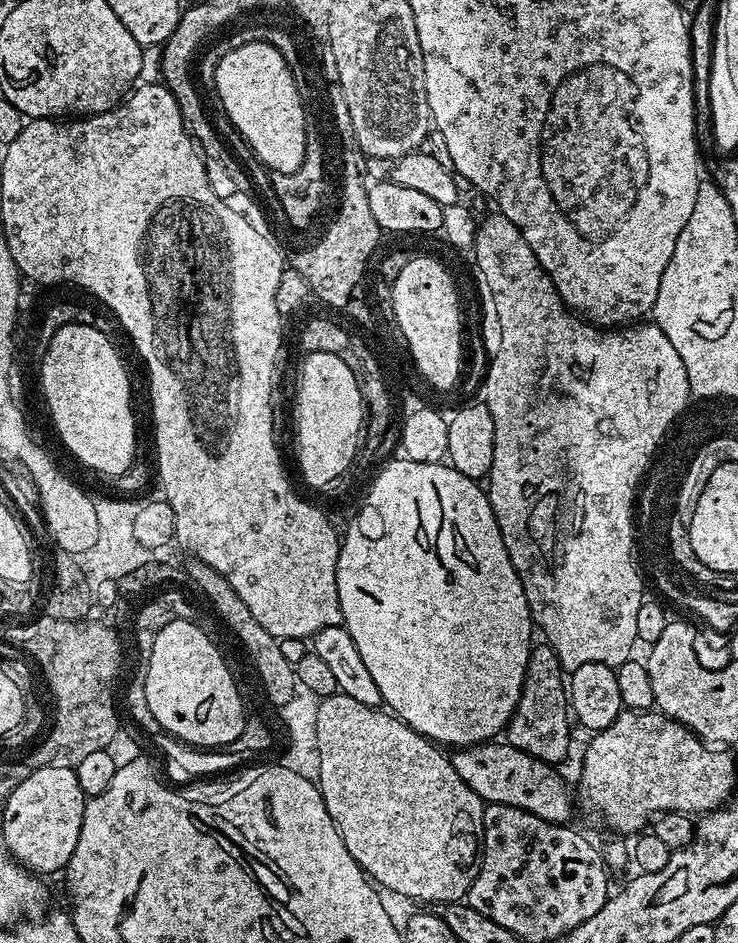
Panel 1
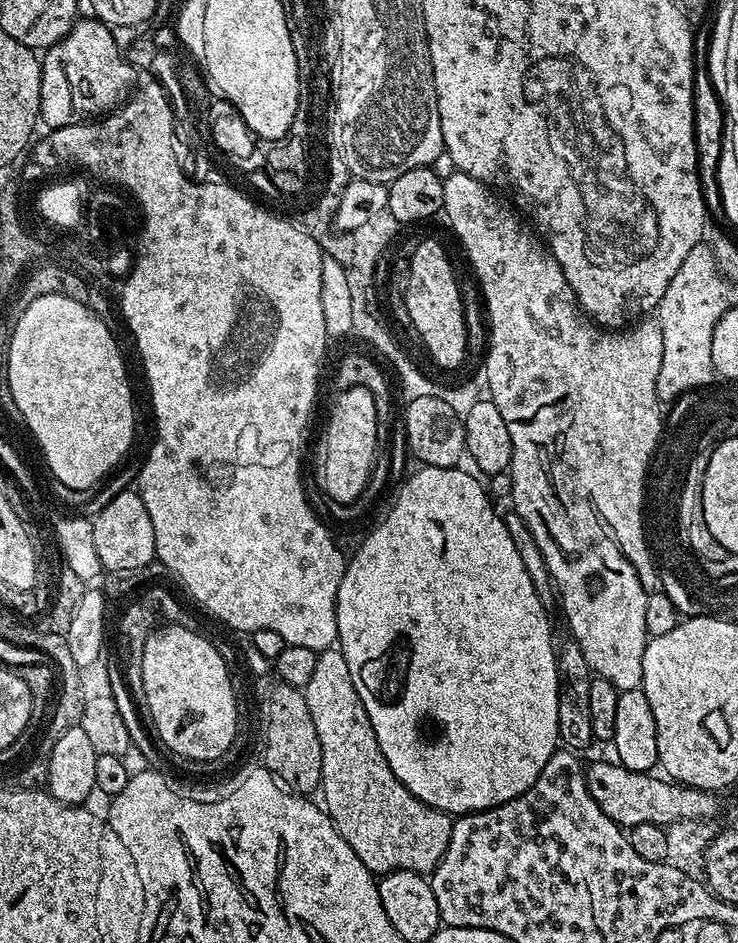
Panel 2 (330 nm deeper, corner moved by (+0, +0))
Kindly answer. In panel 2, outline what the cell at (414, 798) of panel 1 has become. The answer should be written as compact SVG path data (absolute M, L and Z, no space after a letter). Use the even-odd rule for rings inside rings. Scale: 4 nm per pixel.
M339 647L326 648L319 653L314 674L302 691L306 706L310 706L314 730L318 730L318 742L322 742L322 804L340 837L348 843L350 850L354 850L354 854L358 854L358 858L362 858L362 862L373 874L396 872L400 868L421 874L433 872L446 854L453 817L423 804L414 798L414 794L410 794L410 790L406 790L406 786L402 786L402 782L398 782L394 770L390 770L378 746L378 738L374 738L374 726L370 726L366 706L362 706L362 698L358 698L358 690L354 690L350 666L346 666L346 658Z

